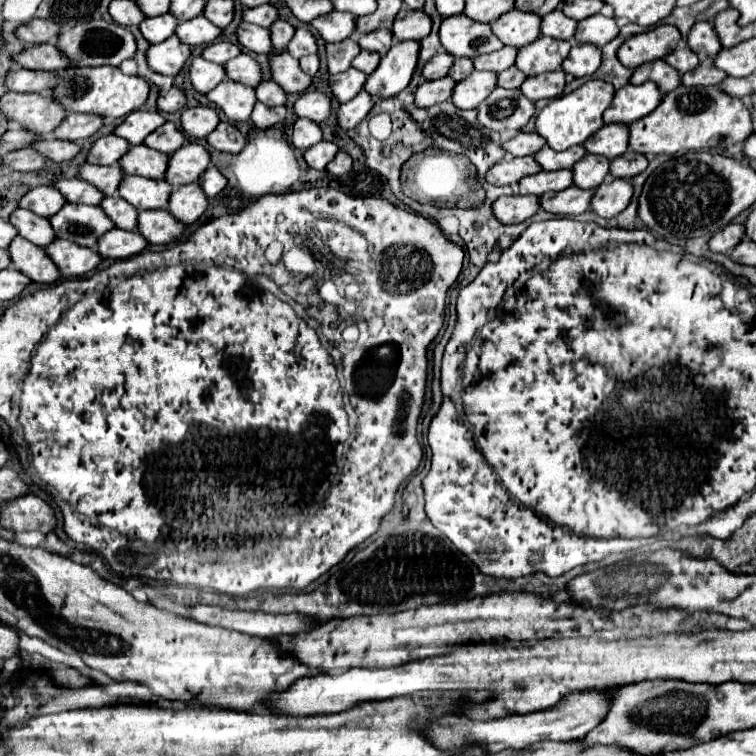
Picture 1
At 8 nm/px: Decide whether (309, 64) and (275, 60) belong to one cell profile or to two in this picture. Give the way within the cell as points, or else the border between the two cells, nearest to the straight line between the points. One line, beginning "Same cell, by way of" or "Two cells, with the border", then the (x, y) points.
Two cells, with the border (299, 60), (301, 70), (304, 71), (305, 74), (310, 75), (310, 77), (312, 78)

